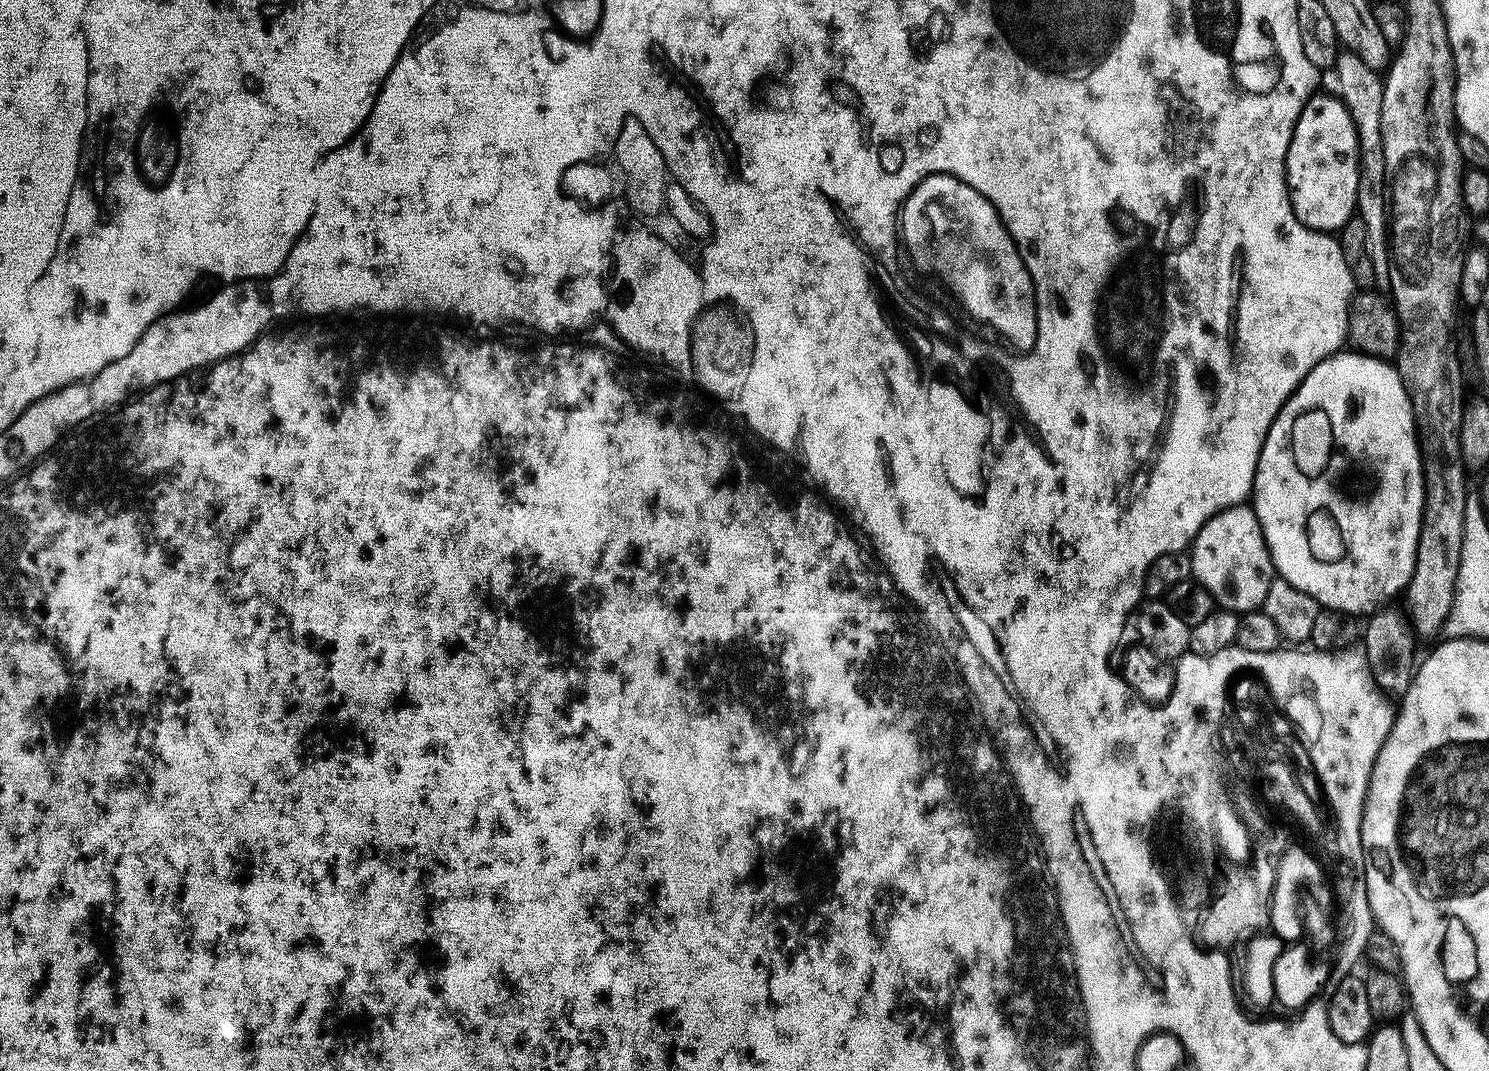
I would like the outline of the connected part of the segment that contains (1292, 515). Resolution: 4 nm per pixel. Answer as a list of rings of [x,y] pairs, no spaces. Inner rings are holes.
[[[1341,350],[1335,356],[1327,356],[1318,366],[1314,366],[1314,370],[1310,370],[1310,374],[1306,376],[1304,381],[1297,386],[1292,397],[1282,406],[1282,410],[1274,418],[1274,422],[1268,431],[1268,437],[1264,439],[1264,445],[1260,451],[1260,461],[1256,463],[1256,480],[1252,483],[1254,493],[1254,507],[1256,516],[1260,519],[1260,525],[1264,531],[1264,541],[1268,544],[1268,553],[1272,556],[1273,569],[1278,573],[1279,579],[1290,582],[1290,586],[1294,586],[1298,590],[1302,590],[1302,594],[1310,594],[1310,598],[1318,601],[1321,608],[1333,608],[1339,612],[1350,612],[1353,614],[1371,614],[1381,606],[1387,605],[1391,596],[1399,594],[1411,582],[1412,572],[1415,570],[1416,547],[1420,540],[1420,520],[1424,514],[1424,469],[1420,466],[1420,445],[1416,434],[1416,416],[1412,413],[1412,403],[1408,397],[1408,391],[1404,389],[1404,383],[1400,377],[1400,371],[1396,369],[1387,359],[1379,356],[1365,356],[1355,350]]]

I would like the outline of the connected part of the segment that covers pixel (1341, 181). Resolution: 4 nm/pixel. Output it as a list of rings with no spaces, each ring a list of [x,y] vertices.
[[[1336,94],[1314,96],[1298,118],[1284,159],[1284,179],[1288,182],[1288,201],[1294,214],[1307,228],[1335,233],[1353,219],[1359,177],[1356,127],[1347,106]]]

